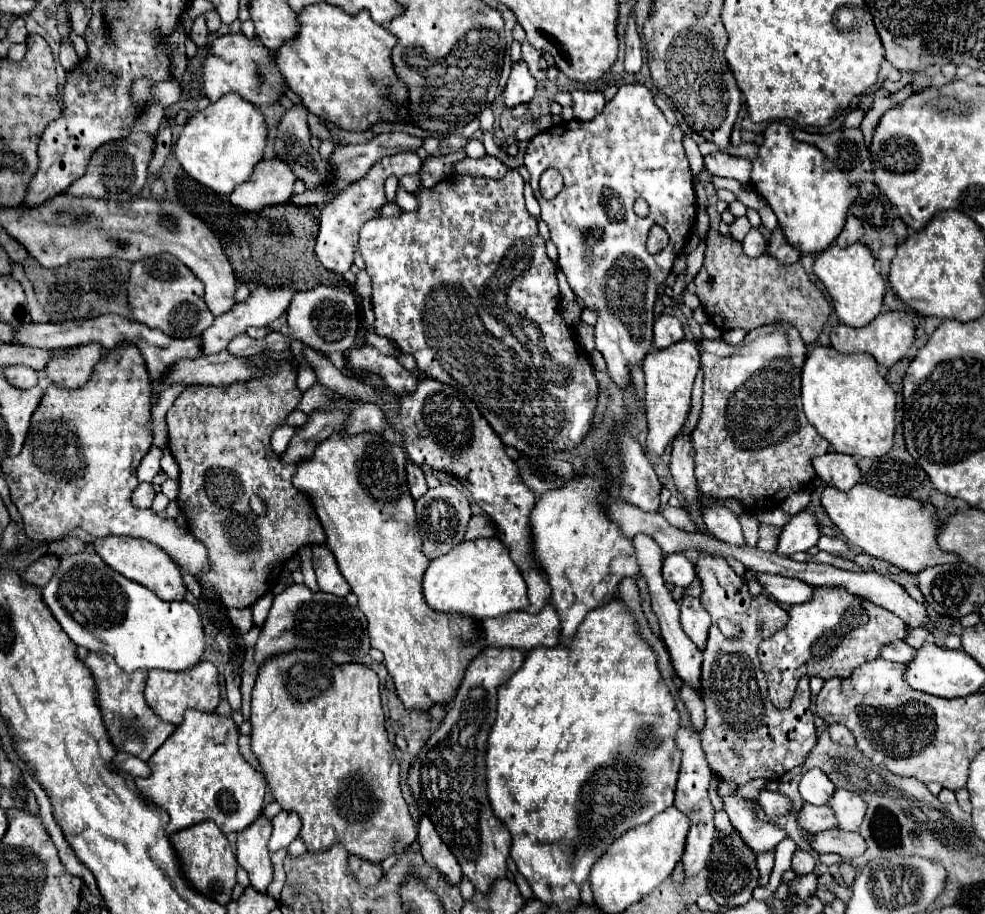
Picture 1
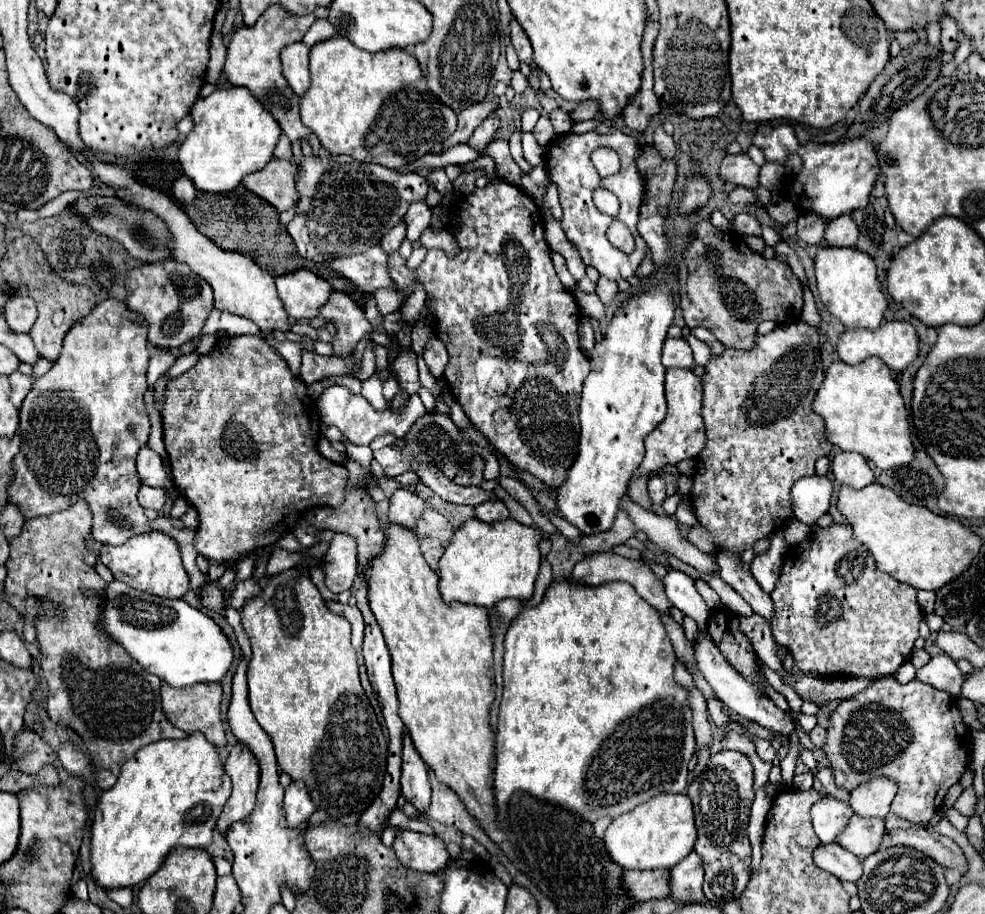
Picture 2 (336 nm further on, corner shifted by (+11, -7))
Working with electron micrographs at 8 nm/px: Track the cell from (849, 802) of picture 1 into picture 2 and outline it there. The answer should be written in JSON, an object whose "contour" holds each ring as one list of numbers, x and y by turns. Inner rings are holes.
{"contour":[[873,778,865,784,859,784,851,796,849,806,861,818,885,818,889,806,897,794,897,784,889,778]]}

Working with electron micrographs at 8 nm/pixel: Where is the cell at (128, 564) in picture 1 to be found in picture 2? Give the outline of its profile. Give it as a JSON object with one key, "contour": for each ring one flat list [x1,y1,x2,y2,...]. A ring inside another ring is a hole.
{"contour":[[145,532,129,538,121,546,103,546,99,560,113,572,113,578,135,590,143,590,161,598,183,598,189,590,189,576,181,564,181,554,173,538,163,532]]}

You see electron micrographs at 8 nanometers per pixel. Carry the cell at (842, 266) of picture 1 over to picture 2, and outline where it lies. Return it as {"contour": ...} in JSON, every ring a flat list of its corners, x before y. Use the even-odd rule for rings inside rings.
{"contour":[[821,248,815,256,815,276,823,306,829,314,839,318,845,328,875,330,881,324,887,300,877,284,875,262,865,252,857,248]]}

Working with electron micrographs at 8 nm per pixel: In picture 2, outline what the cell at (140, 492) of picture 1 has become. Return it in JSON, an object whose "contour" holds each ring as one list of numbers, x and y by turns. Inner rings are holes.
{"contour":[[141,486,139,488,139,502,143,508,153,508,161,510,165,504,165,490,151,488,151,486]]}

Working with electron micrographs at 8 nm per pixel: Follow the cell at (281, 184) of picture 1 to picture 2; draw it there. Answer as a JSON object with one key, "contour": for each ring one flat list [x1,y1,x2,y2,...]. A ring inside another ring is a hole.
{"contour":[[273,158,263,170,247,174,243,178,243,186,249,188,249,192,273,204,279,212,283,212,293,208,297,202,295,174,297,174,297,164]]}

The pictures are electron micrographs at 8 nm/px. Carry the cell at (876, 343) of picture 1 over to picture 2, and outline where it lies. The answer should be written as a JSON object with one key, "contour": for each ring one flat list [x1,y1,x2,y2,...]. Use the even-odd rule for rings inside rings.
{"contour":[[905,320,887,322,879,330,845,330,839,336,835,350,845,364,857,364,857,362,863,362,869,356,877,356,895,372,905,370,917,358,917,352,919,352,917,350,917,332,915,332,913,324,905,322]]}

